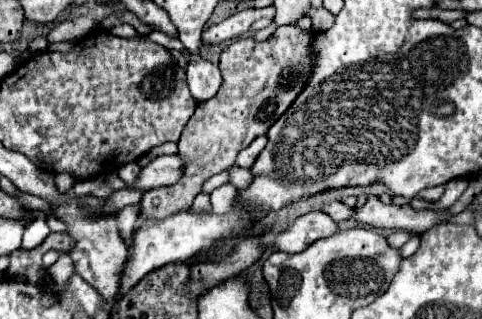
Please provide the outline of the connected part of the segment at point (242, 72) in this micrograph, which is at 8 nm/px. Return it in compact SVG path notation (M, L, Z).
M288 25L278 27L266 41L258 43L250 37L242 37L222 51L222 87L212 99L198 103L196 113L190 117L178 141L178 155L184 161L184 173L178 183L144 193L144 219L162 219L178 209L188 209L208 177L226 171L234 165L240 149L248 147L254 137L266 135L266 129L270 129L270 125L290 107L298 89L302 89L306 65L310 65L310 57L306 57L306 41L310 41L312 35L314 31L302 31Z

